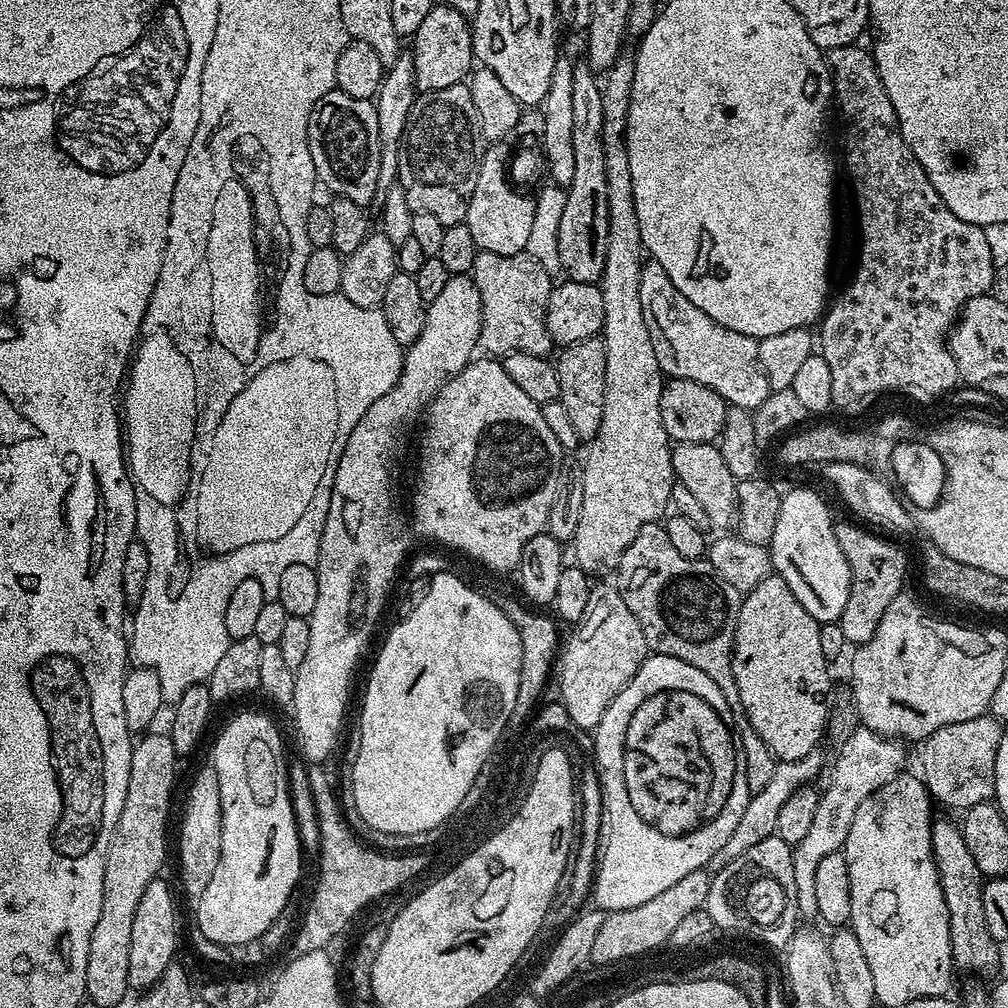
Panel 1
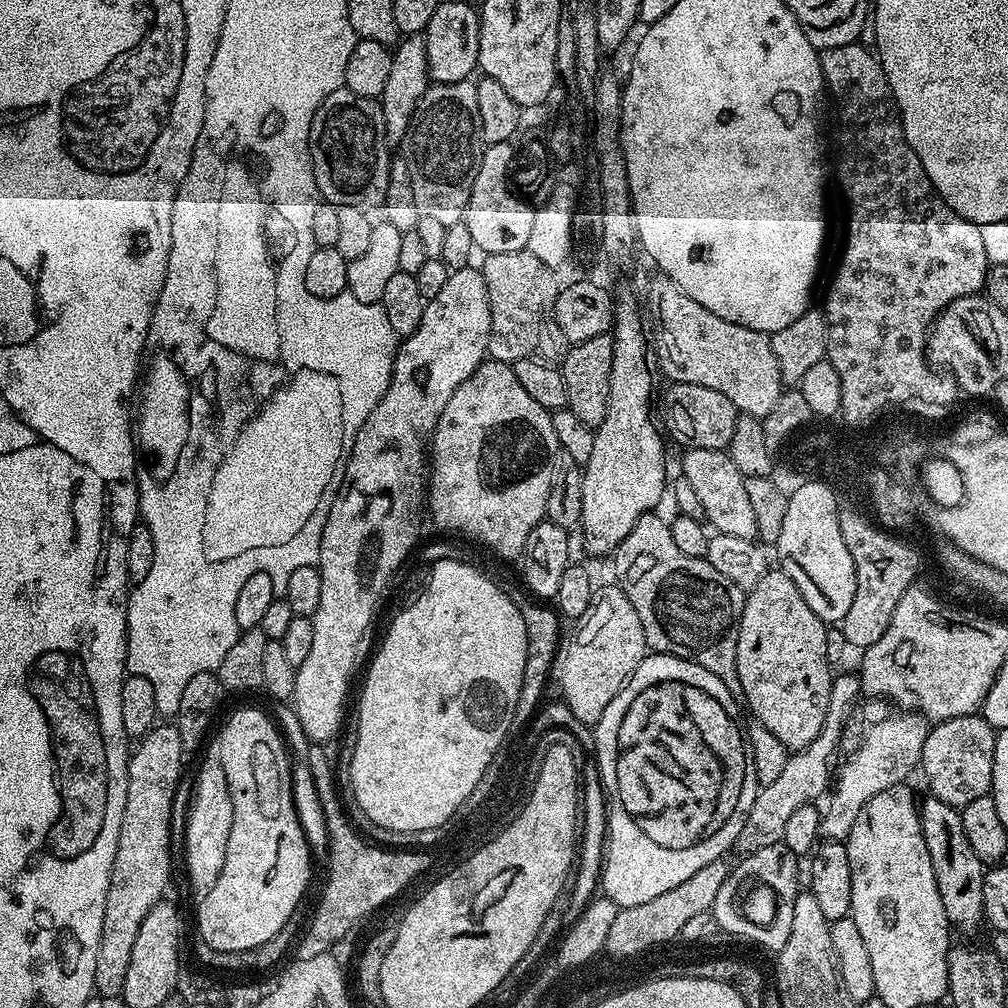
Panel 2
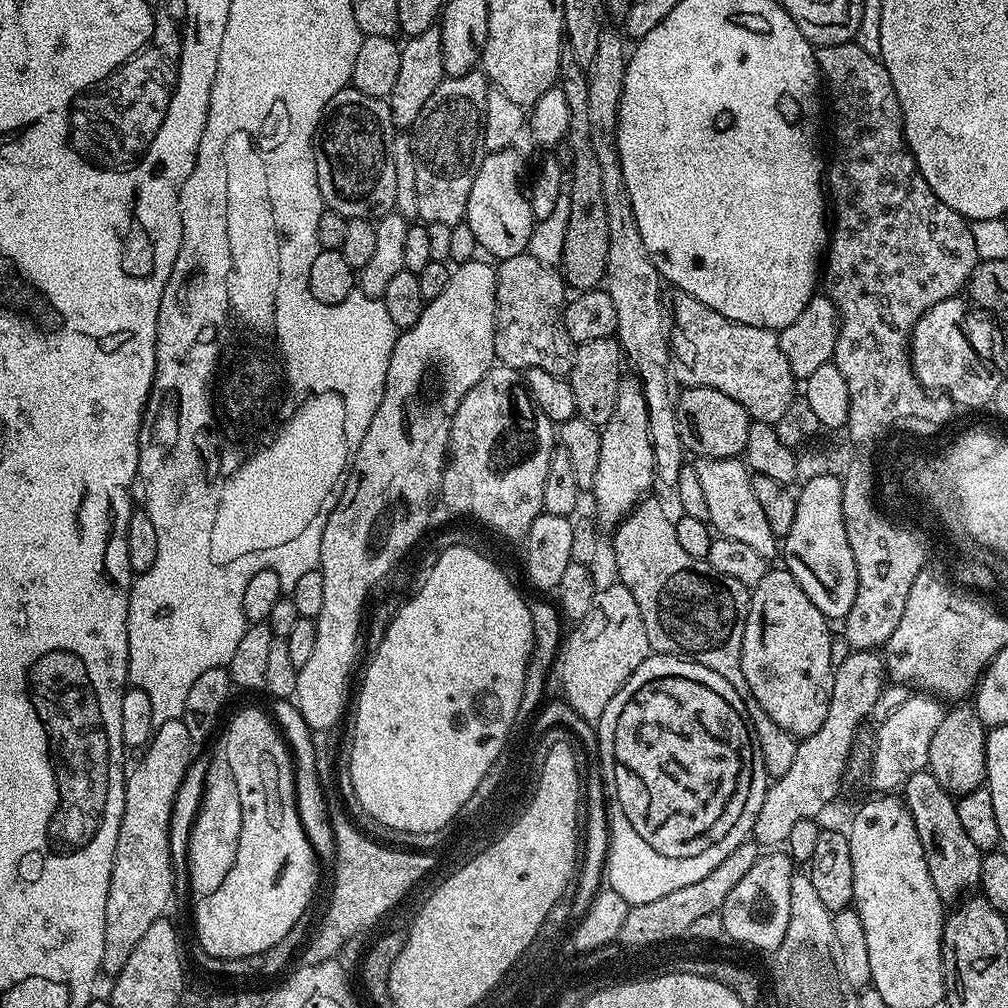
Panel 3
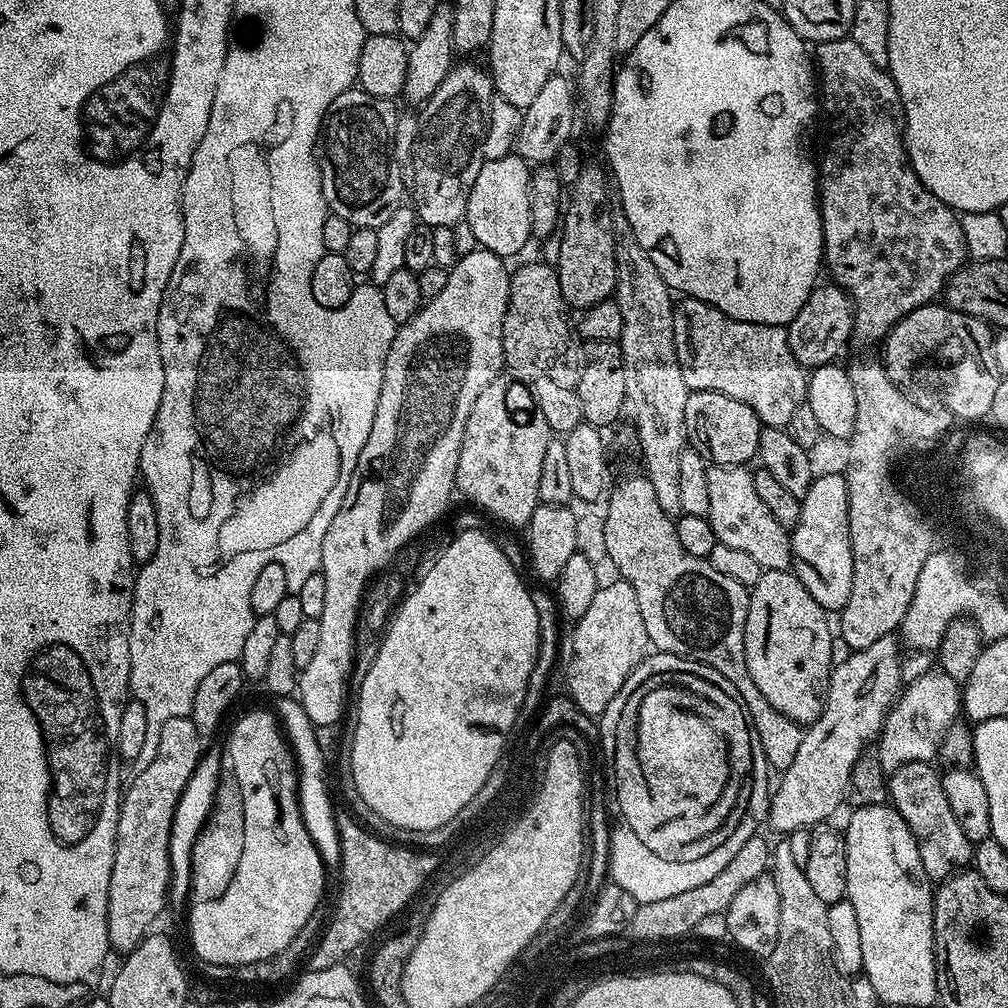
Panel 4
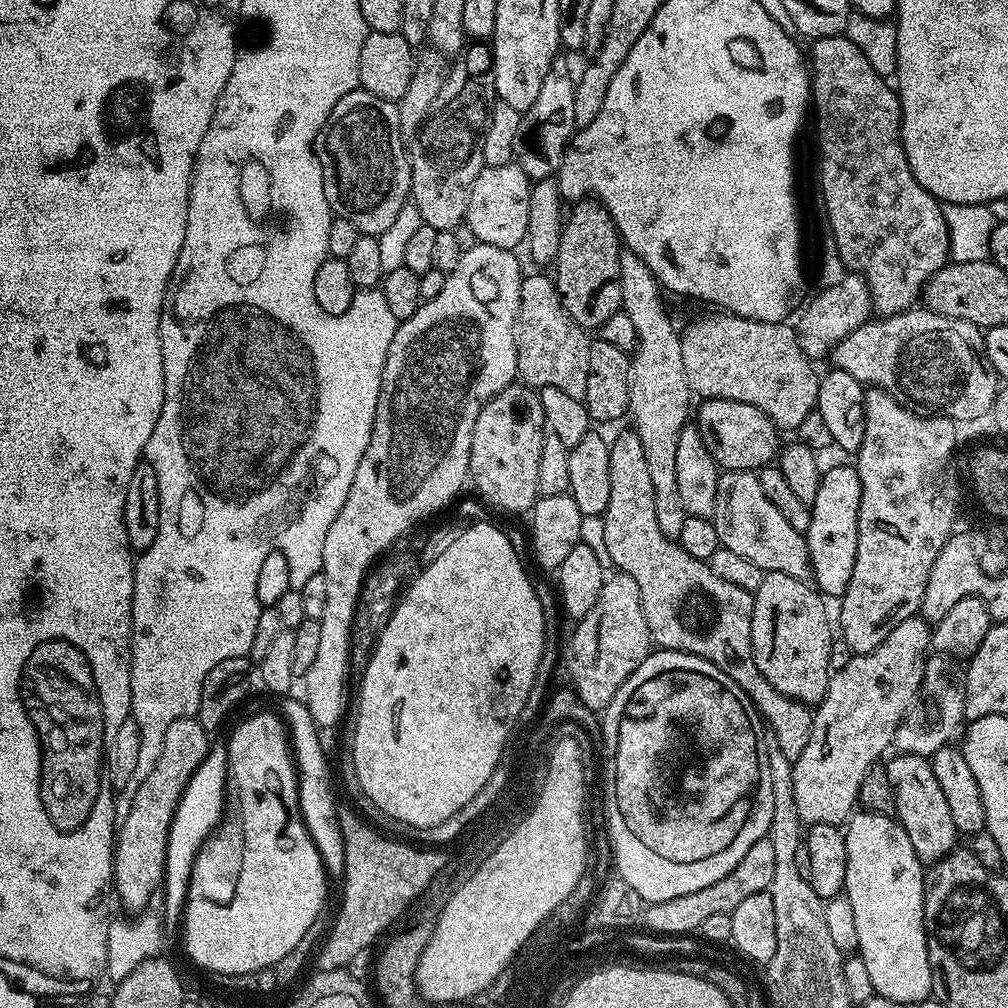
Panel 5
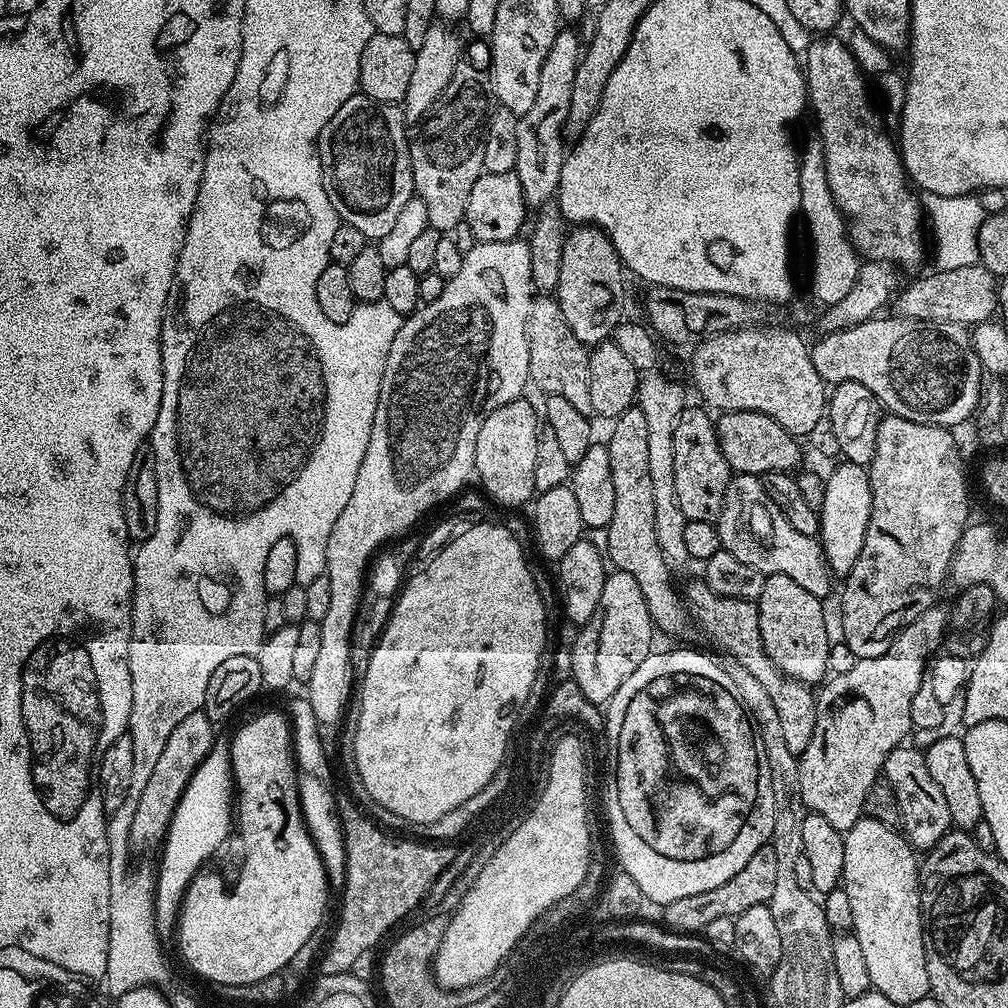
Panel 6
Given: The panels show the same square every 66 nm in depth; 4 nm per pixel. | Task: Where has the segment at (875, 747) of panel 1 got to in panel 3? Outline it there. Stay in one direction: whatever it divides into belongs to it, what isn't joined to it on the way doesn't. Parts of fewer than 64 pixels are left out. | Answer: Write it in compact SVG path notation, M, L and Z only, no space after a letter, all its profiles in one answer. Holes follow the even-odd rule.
M919 694L904 700L875 729L876 749L872 763L870 784L880 794L888 794L899 789L908 781L910 774L923 772L928 767L927 754L934 730L941 725L946 708L937 697L931 694Z

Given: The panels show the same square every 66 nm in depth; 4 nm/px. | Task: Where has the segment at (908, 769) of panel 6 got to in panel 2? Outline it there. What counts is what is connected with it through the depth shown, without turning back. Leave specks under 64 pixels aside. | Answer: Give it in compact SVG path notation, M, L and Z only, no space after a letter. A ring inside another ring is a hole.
M931 794L925 795L918 804L920 821L922 822L922 838L926 838L926 850L930 854L930 866L934 866L934 882L938 882L938 898L942 898L942 910L946 910L946 918L953 929L956 928L966 935L972 936L985 923L984 907L982 906L982 878L986 871L983 860L974 854L966 838L966 830L962 826L960 812L955 807L947 805Z

